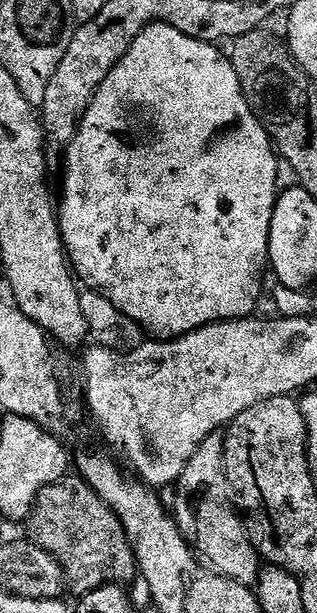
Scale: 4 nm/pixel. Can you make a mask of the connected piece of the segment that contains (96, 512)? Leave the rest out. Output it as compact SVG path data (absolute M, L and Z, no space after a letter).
M66 477L55 485L47 485L47 489L43 489L35 501L33 512L27 520L28 527L28 538L51 553L55 561L59 561L65 574L66 588L74 591L74 596L86 595L100 587L129 585L133 578L138 578L137 558L123 525L117 520L116 513L99 497L99 493L95 493L95 489L91 489L91 485L80 477Z

